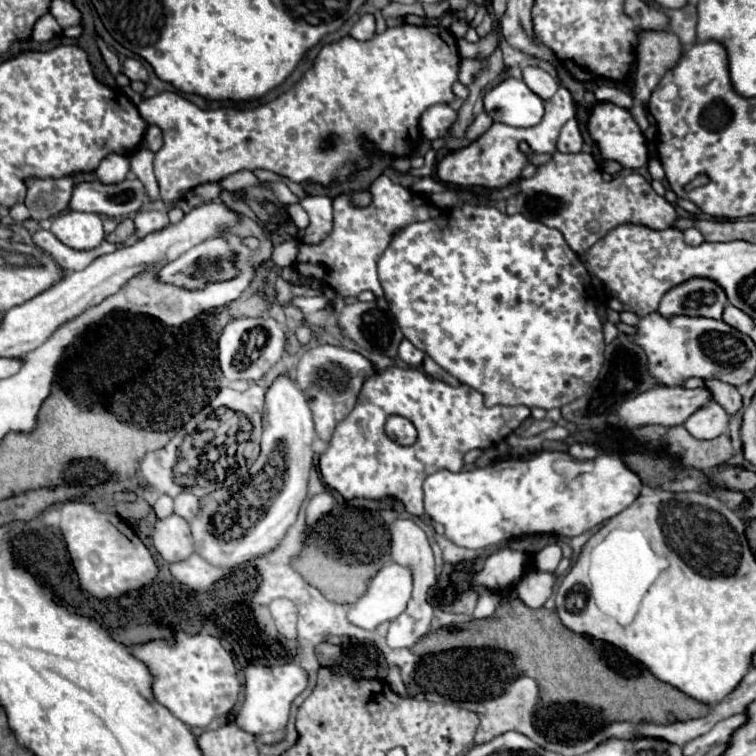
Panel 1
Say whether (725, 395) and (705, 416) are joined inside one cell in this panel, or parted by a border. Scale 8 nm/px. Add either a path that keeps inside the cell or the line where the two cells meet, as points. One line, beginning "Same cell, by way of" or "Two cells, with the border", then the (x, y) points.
Two cells, with the border (712, 399), (715, 400), (715, 402), (718, 402), (727, 411), (727, 414), (729, 414), (730, 417)

